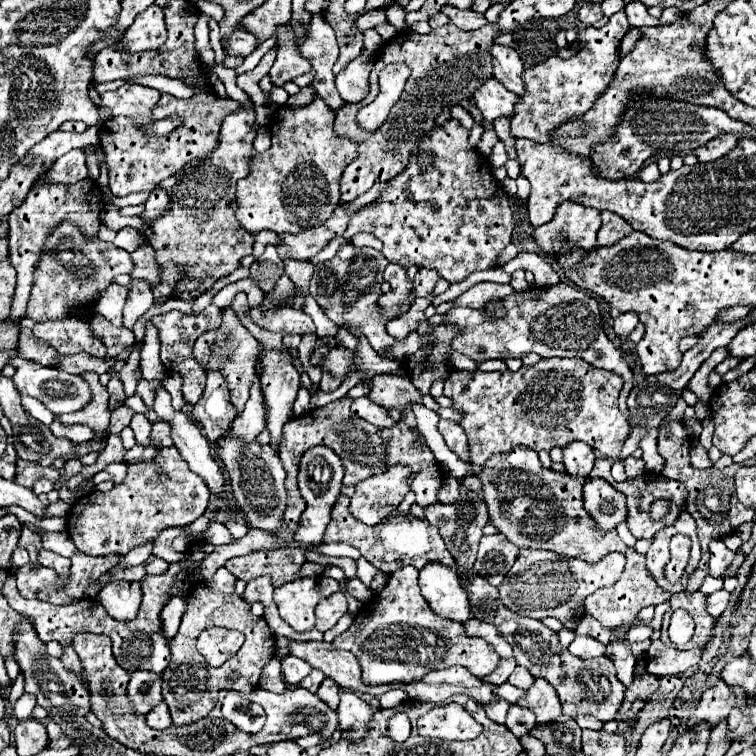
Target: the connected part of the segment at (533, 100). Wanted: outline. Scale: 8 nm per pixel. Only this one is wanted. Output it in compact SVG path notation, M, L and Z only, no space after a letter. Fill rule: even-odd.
M621 10L613 14L603 28L589 26L579 30L577 42L581 42L581 48L573 58L563 60L559 56L551 56L545 62L525 70L523 82L527 86L527 92L517 104L515 116L511 120L511 134L515 138L527 138L537 144L545 144L553 128L557 128L565 120L585 114L593 106L593 100L597 100L599 94L609 86L621 60L619 42L629 28L625 12Z

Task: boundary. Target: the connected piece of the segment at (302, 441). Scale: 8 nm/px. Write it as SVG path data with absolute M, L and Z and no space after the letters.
M349 398L335 400L323 408L313 408L311 412L303 414L299 418L291 418L283 428L283 442L279 448L279 456L281 456L281 462L287 472L287 480L285 480L287 510L285 510L283 520L291 530L297 530L297 520L301 518L301 512L306 507L305 500L301 498L299 488L297 488L299 460L305 450L309 450L317 444L329 446L341 458L343 468L345 468L345 484L347 486L355 486L361 480L367 480L369 476L383 472L393 464L405 464L405 466L411 466L415 472L411 490L415 492L416 504L429 506L429 504L437 502L439 488L443 486L443 472L441 472L441 466L435 460L433 452L425 446L421 446L421 448L413 446L413 436L405 422L397 422L393 428L375 428L373 424L369 424L361 418L355 418L349 412L349 406L351 406Z

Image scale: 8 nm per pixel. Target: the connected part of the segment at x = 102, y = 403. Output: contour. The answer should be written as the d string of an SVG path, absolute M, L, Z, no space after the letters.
M81 372L81 378L89 384L89 388L91 388L91 392L93 392L93 400L91 400L85 408L81 408L81 412L71 412L71 414L65 414L65 416L57 416L57 420L59 420L63 426L85 424L85 426L89 426L89 428L95 432L95 438L93 438L91 442L95 442L95 440L103 440L103 436L107 434L107 428L109 428L109 420L111 420L109 392L107 392L105 386L99 384L99 374L95 374L95 372Z

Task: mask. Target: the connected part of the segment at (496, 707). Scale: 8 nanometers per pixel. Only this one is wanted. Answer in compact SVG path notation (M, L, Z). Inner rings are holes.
M497 700L495 704L491 704L491 706L485 706L485 712L487 712L487 716L491 718L491 720L495 720L497 724L503 724L505 722L505 716L507 716L507 712L509 712L509 702L507 700Z

